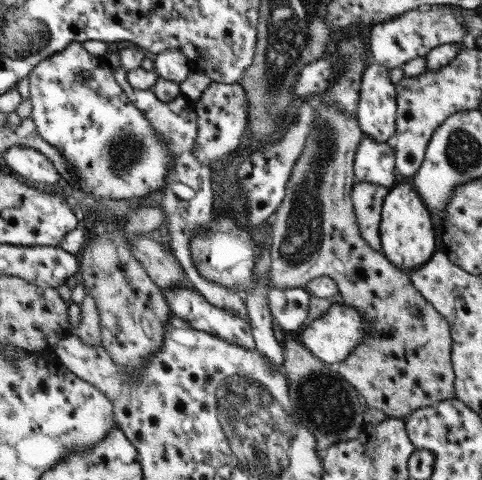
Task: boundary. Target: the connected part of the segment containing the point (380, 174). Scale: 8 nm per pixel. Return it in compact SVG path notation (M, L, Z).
M368 134L354 162L356 181L392 187L401 179L396 168L396 151L386 142L375 142Z

